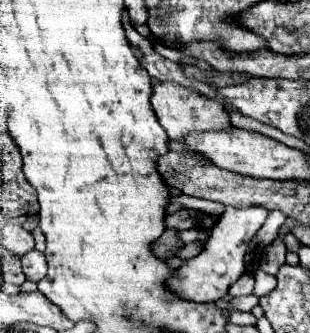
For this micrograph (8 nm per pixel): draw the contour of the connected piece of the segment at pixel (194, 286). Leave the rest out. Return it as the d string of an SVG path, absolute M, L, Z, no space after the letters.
M226 207L224 215L218 219L214 229L210 231L206 249L198 257L186 261L178 269L176 277L172 277L172 281L168 283L172 293L196 303L222 299L228 293L230 285L234 285L244 275L246 271L244 253L248 249L248 241L264 225L266 217L268 217L268 211L264 207Z

